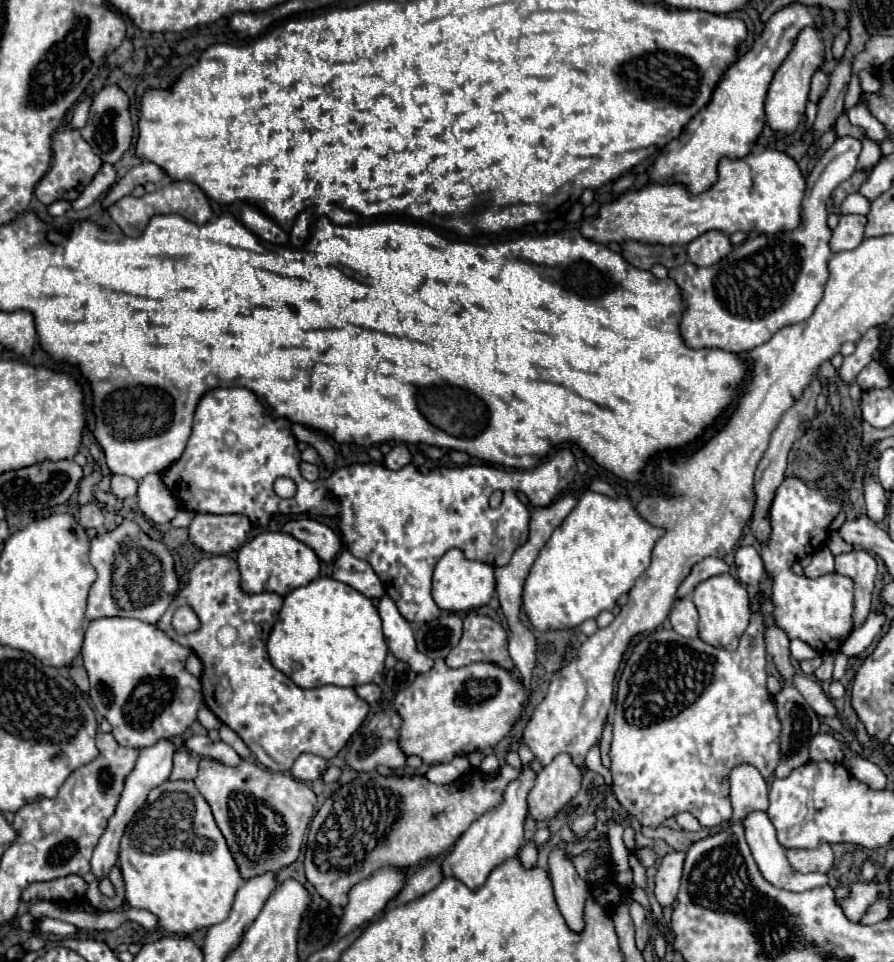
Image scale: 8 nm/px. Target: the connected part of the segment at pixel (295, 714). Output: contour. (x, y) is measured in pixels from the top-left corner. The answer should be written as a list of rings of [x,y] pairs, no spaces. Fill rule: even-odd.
[[[213,555],[195,564],[189,574],[189,584],[175,596],[173,604],[157,622],[169,638],[189,646],[203,662],[205,670],[201,684],[207,708],[243,738],[265,768],[275,772],[287,772],[303,752],[333,758],[363,724],[369,712],[369,704],[363,702],[353,688],[321,686],[301,690],[269,662],[267,638],[281,606],[283,598],[279,594],[247,594],[241,588],[237,562],[227,555]],[[181,606],[189,606],[197,614],[201,622],[199,630],[189,634],[175,632],[171,618]],[[230,626],[237,628],[239,638]]]

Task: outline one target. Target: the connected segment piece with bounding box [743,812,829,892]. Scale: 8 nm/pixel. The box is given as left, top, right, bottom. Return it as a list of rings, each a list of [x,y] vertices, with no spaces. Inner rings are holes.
[[[751,812],[751,814],[747,814],[747,818],[743,818],[743,828],[745,828],[747,844],[749,844],[751,852],[753,852],[753,858],[757,862],[761,874],[773,886],[783,888],[783,890],[789,890],[789,892],[805,892],[805,890],[811,890],[811,888],[819,888],[819,886],[829,884],[829,876],[827,874],[821,874],[821,872],[801,874],[801,872],[797,872],[797,870],[791,868],[791,864],[789,864],[789,860],[785,856],[785,848],[779,844],[777,836],[775,836],[775,826],[771,824],[771,820],[767,818],[765,812]]]

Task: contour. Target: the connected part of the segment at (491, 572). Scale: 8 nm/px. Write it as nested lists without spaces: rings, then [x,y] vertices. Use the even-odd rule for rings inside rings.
[[[451,548],[435,566],[433,600],[441,610],[463,612],[463,610],[479,608],[491,600],[493,592],[495,592],[495,568],[487,562],[469,560],[459,548]]]

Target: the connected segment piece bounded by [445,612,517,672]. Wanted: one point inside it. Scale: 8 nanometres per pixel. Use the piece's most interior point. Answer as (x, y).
(484, 640)

